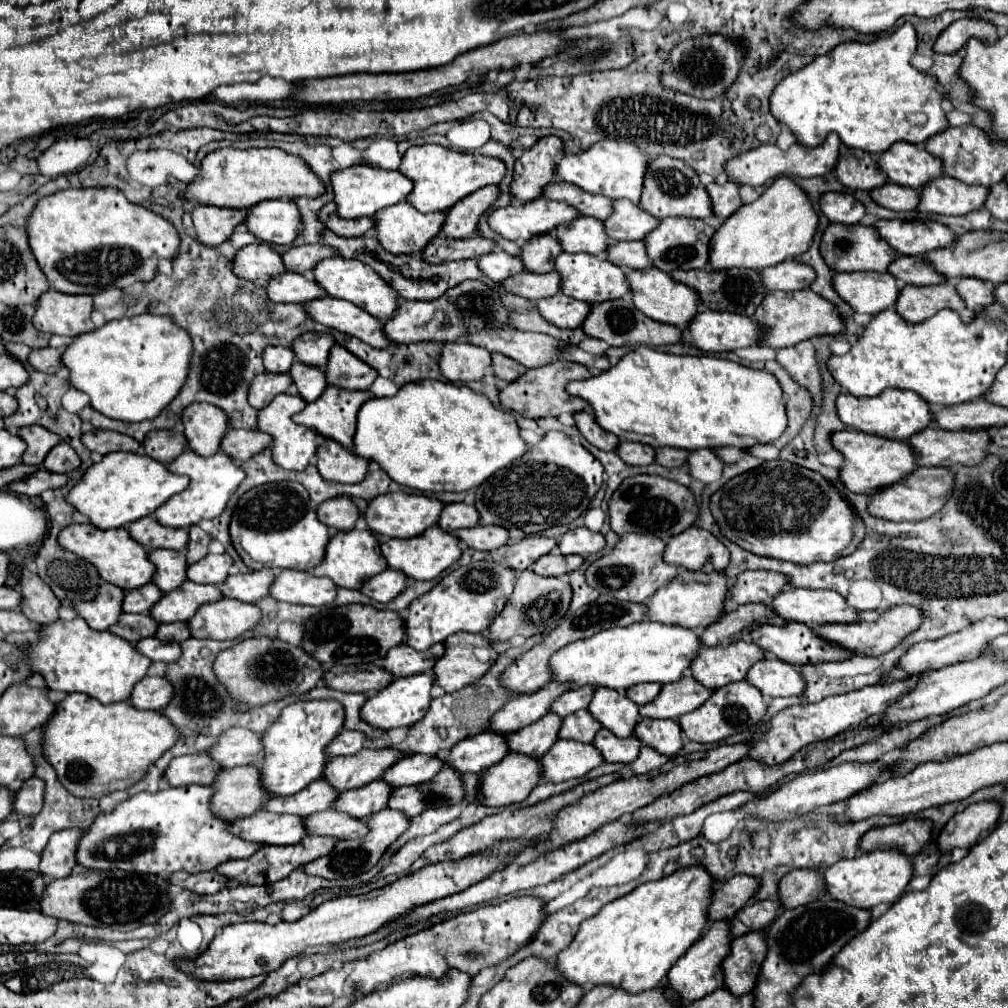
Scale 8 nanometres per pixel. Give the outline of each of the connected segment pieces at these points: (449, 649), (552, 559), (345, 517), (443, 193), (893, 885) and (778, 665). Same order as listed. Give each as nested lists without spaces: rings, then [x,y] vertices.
[[[456,632],[446,638],[446,654],[436,662],[436,684],[446,692],[476,684],[496,662],[498,650],[486,636]]]
[[[552,550],[550,554],[536,560],[534,572],[540,576],[564,576],[564,574],[580,568],[582,564],[584,564],[582,556],[564,556],[560,552]]]
[[[338,496],[338,498],[326,500],[324,504],[318,506],[318,518],[326,526],[332,526],[338,530],[352,530],[358,516],[360,516],[358,506],[348,496]]]
[[[424,144],[424,146],[412,146],[398,168],[402,174],[412,178],[414,190],[408,196],[408,202],[414,204],[422,214],[436,212],[436,210],[448,210],[452,204],[462,200],[464,196],[488,186],[488,184],[500,184],[506,176],[506,164],[498,158],[488,156],[474,156],[464,154],[452,148],[444,148],[440,144]]]
[[[876,850],[852,860],[840,860],[824,872],[828,894],[834,900],[840,900],[848,906],[856,906],[862,910],[870,910],[880,902],[894,904],[906,892],[910,878],[912,878],[910,858],[892,850]]]
[[[764,658],[756,662],[750,668],[746,680],[754,684],[768,700],[778,696],[800,696],[806,688],[802,672],[776,658]]]

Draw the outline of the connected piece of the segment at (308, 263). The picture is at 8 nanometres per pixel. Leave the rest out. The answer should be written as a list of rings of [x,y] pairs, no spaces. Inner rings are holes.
[[[308,244],[308,246],[290,248],[282,258],[284,258],[286,270],[298,272],[298,274],[304,274],[304,276],[312,276],[312,268],[314,268],[320,260],[332,258],[332,256],[336,256],[336,250],[334,250],[334,248]]]

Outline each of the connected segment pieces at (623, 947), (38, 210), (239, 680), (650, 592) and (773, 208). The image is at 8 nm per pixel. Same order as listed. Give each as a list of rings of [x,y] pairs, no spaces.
[[[684,868],[668,878],[640,884],[636,890],[622,896],[620,900],[606,904],[596,916],[584,920],[572,944],[568,944],[568,948],[564,948],[558,954],[554,968],[570,984],[576,986],[604,984],[604,986],[620,988],[628,994],[638,994],[656,988],[658,984],[662,984],[672,964],[700,938],[700,932],[706,924],[706,910],[712,896],[712,886],[714,880],[704,868]]]
[[[68,188],[42,198],[28,220],[30,248],[50,286],[70,294],[98,294],[108,288],[128,288],[136,280],[150,282],[158,272],[158,260],[174,260],[180,236],[170,220],[130,202],[118,188]]]
[[[246,638],[240,644],[220,652],[214,662],[214,670],[218,680],[228,688],[228,692],[232,692],[232,698],[240,700],[248,708],[280,700],[288,694],[306,694],[316,688],[324,676],[322,664],[312,654],[278,638]]]
[[[642,532],[624,534],[610,554],[604,554],[600,560],[588,566],[586,580],[600,594],[612,594],[618,600],[644,604],[648,602],[648,598],[656,594],[658,588],[668,584],[680,570],[672,564],[664,564],[664,548],[666,544],[652,534],[642,534]]]
[[[778,178],[756,202],[738,208],[716,230],[710,244],[710,264],[714,270],[764,270],[768,266],[776,266],[804,254],[812,244],[816,228],[818,212],[814,210],[810,196],[792,178]]]

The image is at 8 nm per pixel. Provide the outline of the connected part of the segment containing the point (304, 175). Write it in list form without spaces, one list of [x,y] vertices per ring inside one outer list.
[[[224,148],[208,154],[202,160],[200,176],[182,192],[188,200],[200,200],[202,204],[224,206],[224,208],[252,208],[272,198],[300,198],[300,196],[322,196],[326,186],[312,172],[304,158],[286,154],[280,148],[250,148],[234,150]]]

